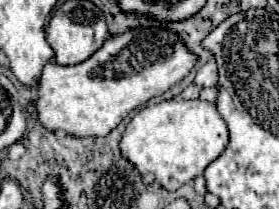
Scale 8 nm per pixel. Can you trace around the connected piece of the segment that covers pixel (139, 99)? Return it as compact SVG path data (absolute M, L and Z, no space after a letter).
M135 28L125 30L117 36L111 36L89 60L75 64L75 66L61 66L55 62L49 62L43 68L39 86L37 86L37 112L39 112L39 124L43 124L47 130L59 130L69 132L71 136L107 136L127 114L131 114L135 108L147 104L151 98L161 96L171 86L181 82L191 68L197 64L199 56L193 54L181 38L165 28Z

